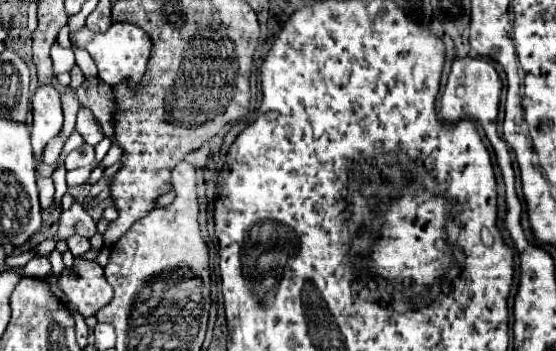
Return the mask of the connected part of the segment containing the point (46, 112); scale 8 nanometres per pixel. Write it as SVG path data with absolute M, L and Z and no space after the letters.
M39 86L33 96L33 124L31 124L31 144L37 162L43 162L43 150L47 142L59 134L63 126L63 112L59 92L51 86Z

